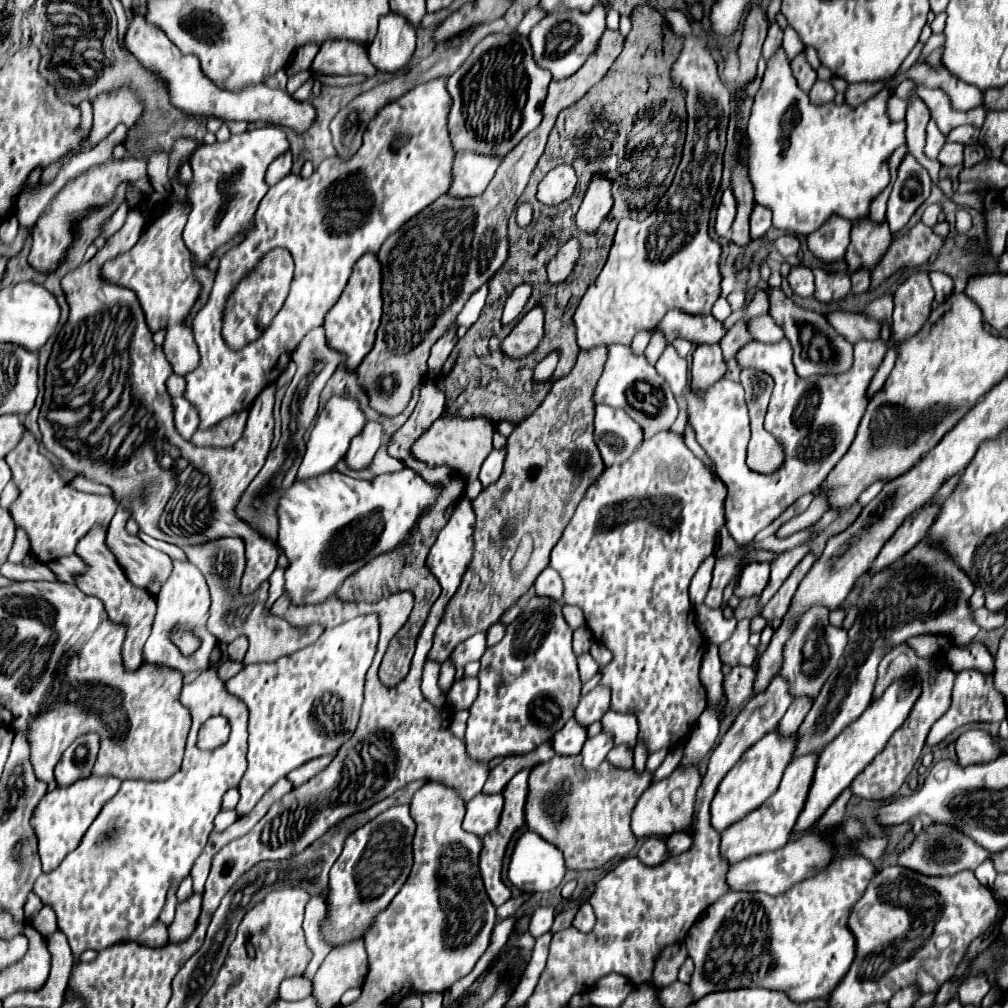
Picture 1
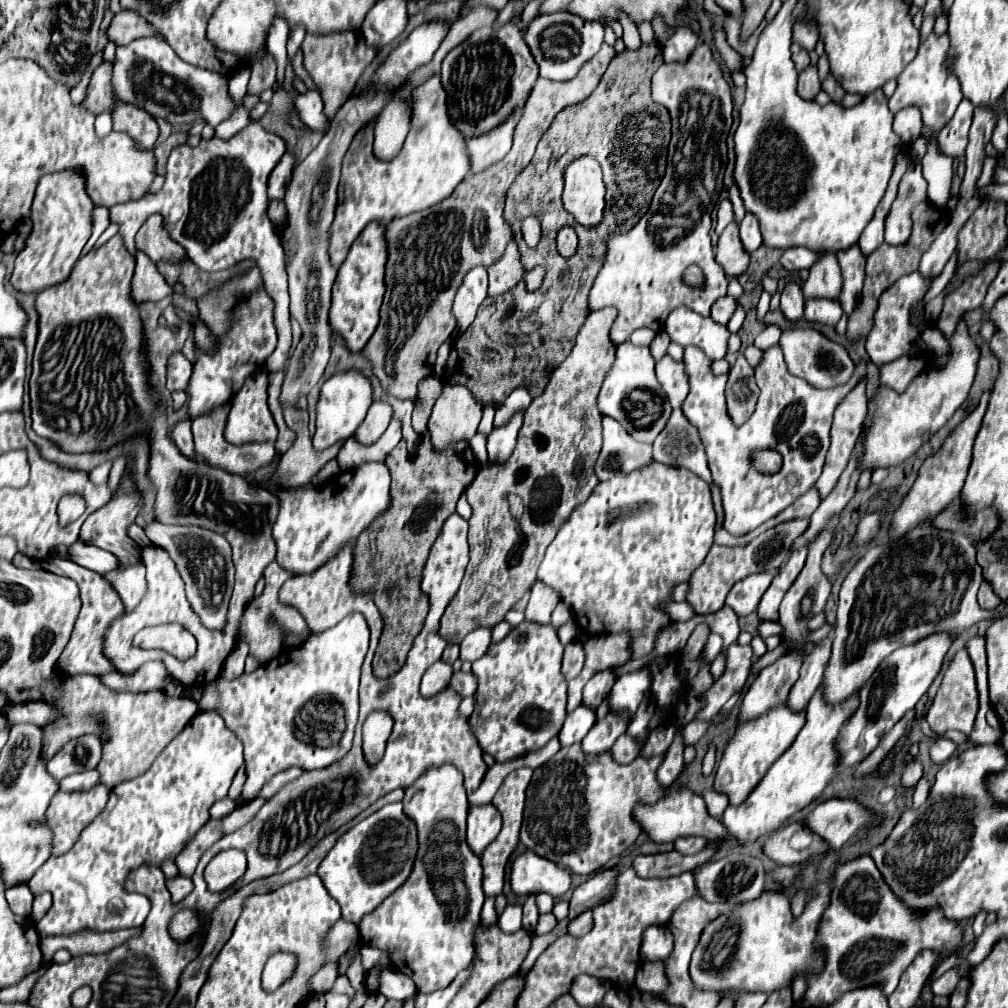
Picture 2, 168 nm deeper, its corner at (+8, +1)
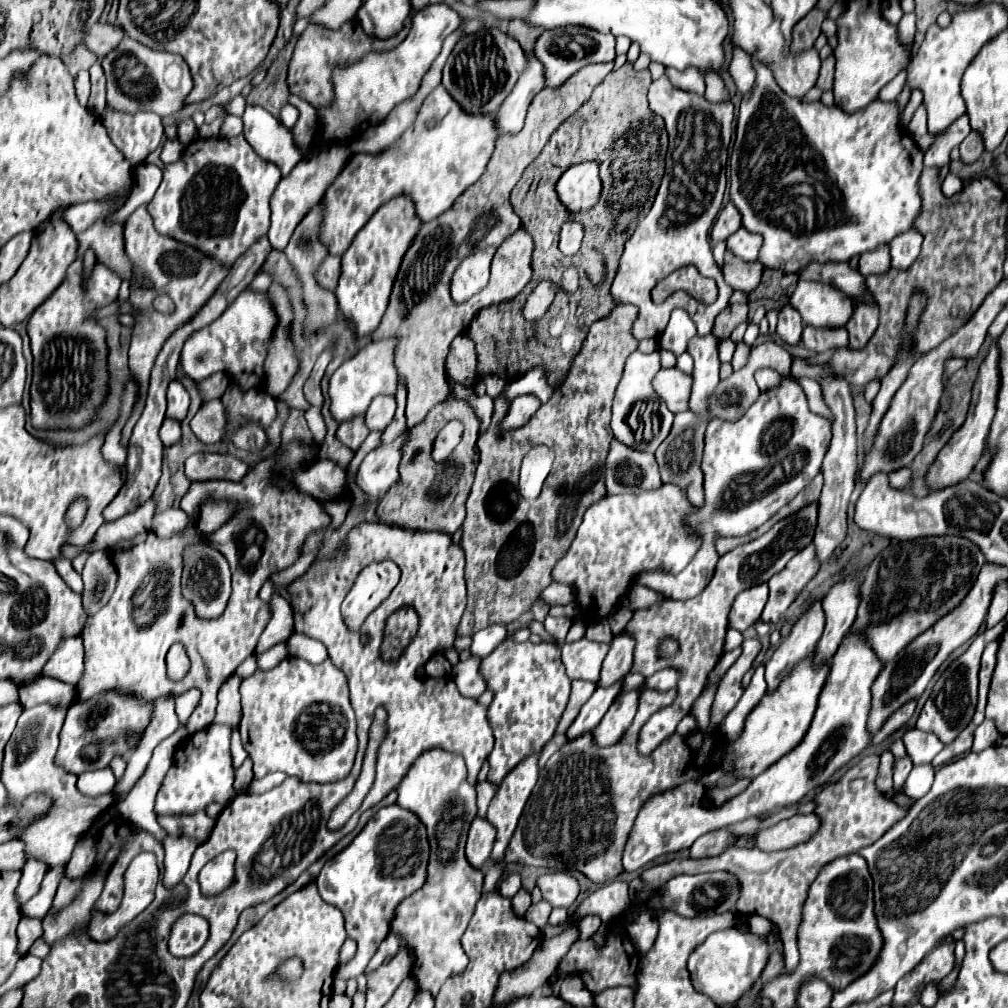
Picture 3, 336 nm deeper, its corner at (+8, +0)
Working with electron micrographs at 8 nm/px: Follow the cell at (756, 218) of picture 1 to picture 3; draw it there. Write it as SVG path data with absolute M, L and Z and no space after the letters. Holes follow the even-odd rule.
M743 226L735 234L731 234L731 238L727 238L727 248L731 248L735 256L747 262L757 260L761 244L763 244L763 238L759 238L759 234L751 234Z

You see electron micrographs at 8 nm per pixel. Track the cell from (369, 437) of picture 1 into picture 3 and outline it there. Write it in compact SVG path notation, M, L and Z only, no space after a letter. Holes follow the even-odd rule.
M377 396L365 414L365 424L371 432L381 432L389 426L393 414L395 414L395 398L393 396Z

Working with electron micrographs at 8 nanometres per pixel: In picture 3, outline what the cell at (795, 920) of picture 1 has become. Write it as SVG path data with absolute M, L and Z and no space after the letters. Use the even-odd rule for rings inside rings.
M731 926L711 934L701 946L689 956L689 972L695 990L713 998L717 1006L737 1002L761 976L769 960L769 942L761 934L747 930L745 926Z

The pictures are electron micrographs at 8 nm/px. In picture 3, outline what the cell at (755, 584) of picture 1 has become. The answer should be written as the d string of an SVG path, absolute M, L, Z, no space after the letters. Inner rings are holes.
M759 584L759 586L751 586L751 590L743 590L743 594L737 594L731 606L729 626L743 632L751 624L755 624L767 602L767 592L769 592L767 584Z

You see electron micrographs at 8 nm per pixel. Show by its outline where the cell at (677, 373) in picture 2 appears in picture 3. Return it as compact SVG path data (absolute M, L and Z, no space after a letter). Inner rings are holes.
M661 368L653 380L655 392L665 400L667 408L673 414L687 410L691 384L693 384L691 376L677 368Z

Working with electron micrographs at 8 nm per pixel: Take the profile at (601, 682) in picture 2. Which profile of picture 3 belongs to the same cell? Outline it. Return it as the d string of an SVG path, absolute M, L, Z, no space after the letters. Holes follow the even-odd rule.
M627 634L613 638L609 646L609 654L603 660L597 686L611 686L611 682L619 682L619 678L625 678L629 674L633 664L633 648L635 648L635 642Z

